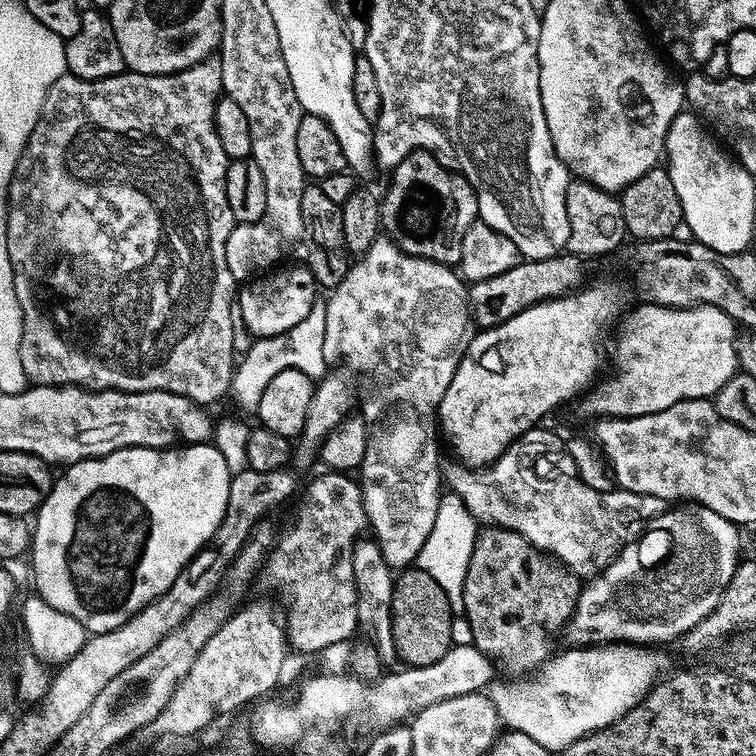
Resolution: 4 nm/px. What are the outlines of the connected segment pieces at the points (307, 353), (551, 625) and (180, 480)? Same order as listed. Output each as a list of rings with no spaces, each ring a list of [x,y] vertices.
[[[316,306],[302,322],[293,326],[292,330],[284,332],[284,340],[276,340],[273,336],[261,336],[264,344],[258,338],[251,341],[251,345],[244,352],[244,357],[235,361],[232,369],[230,383],[230,396],[248,410],[255,409],[260,401],[261,391],[265,388],[266,382],[274,378],[274,374],[282,374],[282,370],[302,370],[302,374],[313,378],[320,378],[325,375],[326,361],[322,342],[326,334],[326,310],[323,306]]]
[[[485,527],[474,542],[462,590],[462,616],[468,621],[472,631],[471,643],[475,644],[495,667],[497,664],[498,667],[505,668],[506,671],[512,672],[508,674],[513,677],[520,678],[536,672],[541,664],[553,655],[552,635],[566,628],[569,621],[575,617],[581,587],[581,581],[567,568],[536,549],[522,534],[504,528]]]
[[[212,442],[206,444],[188,444],[185,448],[129,448],[116,446],[103,454],[97,454],[87,460],[69,463],[64,472],[52,481],[52,488],[34,513],[34,523],[31,525],[32,542],[32,580],[36,583],[38,595],[56,608],[76,619],[89,633],[109,632],[122,626],[128,619],[140,612],[151,600],[162,595],[171,586],[174,578],[188,565],[189,560],[211,541],[220,524],[228,501],[229,484],[234,472],[228,468],[226,458],[217,450]]]

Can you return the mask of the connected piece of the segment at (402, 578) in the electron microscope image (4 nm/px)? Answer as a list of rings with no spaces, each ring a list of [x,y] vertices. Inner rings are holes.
[[[409,566],[395,577],[392,586],[392,637],[396,654],[405,665],[417,668],[438,662],[453,645],[453,613],[446,592],[434,578],[417,566]]]

